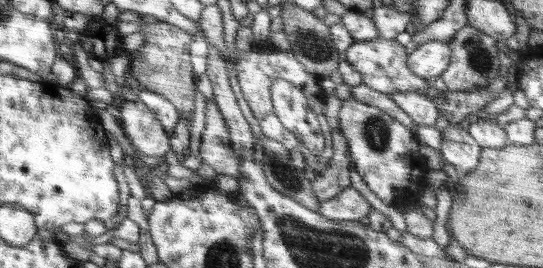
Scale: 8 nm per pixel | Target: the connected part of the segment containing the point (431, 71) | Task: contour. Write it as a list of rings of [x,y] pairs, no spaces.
[[[432,40],[419,45],[407,56],[406,64],[412,73],[429,81],[442,75],[452,59],[452,46],[448,42]]]

